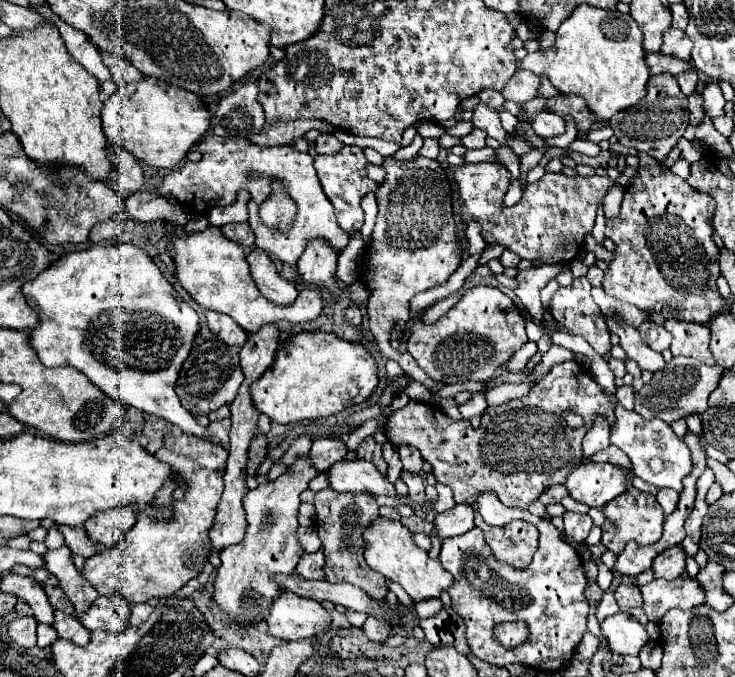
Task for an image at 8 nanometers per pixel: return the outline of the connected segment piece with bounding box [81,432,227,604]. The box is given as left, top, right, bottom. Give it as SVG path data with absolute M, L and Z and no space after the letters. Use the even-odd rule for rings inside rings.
M175 432L165 438L165 444L155 458L169 464L173 476L185 482L185 496L181 500L173 498L175 482L167 482L167 486L155 496L155 506L151 506L151 510L171 506L173 516L167 520L155 520L151 518L151 510L141 510L125 540L115 548L105 548L91 556L81 570L83 578L87 578L99 594L109 596L119 592L129 604L149 602L151 598L169 598L191 578L199 576L211 554L209 528L215 520L215 510L223 492L227 464L227 450L223 446Z

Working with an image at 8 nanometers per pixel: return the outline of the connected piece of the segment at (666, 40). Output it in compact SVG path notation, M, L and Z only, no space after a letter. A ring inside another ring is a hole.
M669 26L663 34L663 46L661 52L673 58L679 58L683 62L691 62L691 38L683 30L677 30Z

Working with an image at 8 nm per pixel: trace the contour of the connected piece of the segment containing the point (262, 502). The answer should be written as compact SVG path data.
M301 458L279 480L259 484L243 498L243 508L247 512L247 530L243 542L219 552L221 566L213 584L215 602L239 624L265 620L273 598L283 592L271 580L271 576L277 572L291 574L295 570L303 554L301 544L297 544L297 510L301 504L299 494L307 490L307 484L313 476L317 476L317 470L309 464L307 458Z

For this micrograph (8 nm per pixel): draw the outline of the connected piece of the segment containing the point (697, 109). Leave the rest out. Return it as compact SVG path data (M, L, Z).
M691 94L689 96L689 114L691 114L691 126L699 126L705 120L705 108L703 108L703 94Z

